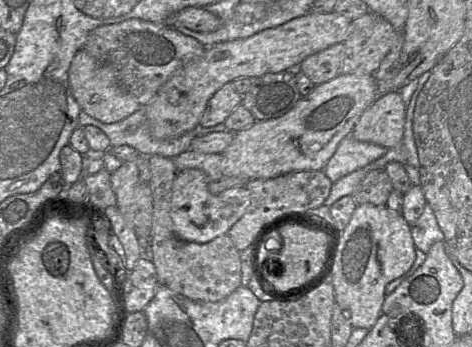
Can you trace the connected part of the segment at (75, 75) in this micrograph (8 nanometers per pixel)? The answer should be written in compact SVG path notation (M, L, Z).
M80 49L69 68L71 92L80 108L89 116L106 124L121 121L142 106L119 84L110 66L99 63L91 55Z

